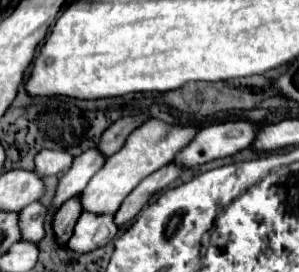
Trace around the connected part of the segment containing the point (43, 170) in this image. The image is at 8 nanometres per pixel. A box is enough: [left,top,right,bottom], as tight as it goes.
[36,150,72,176]

